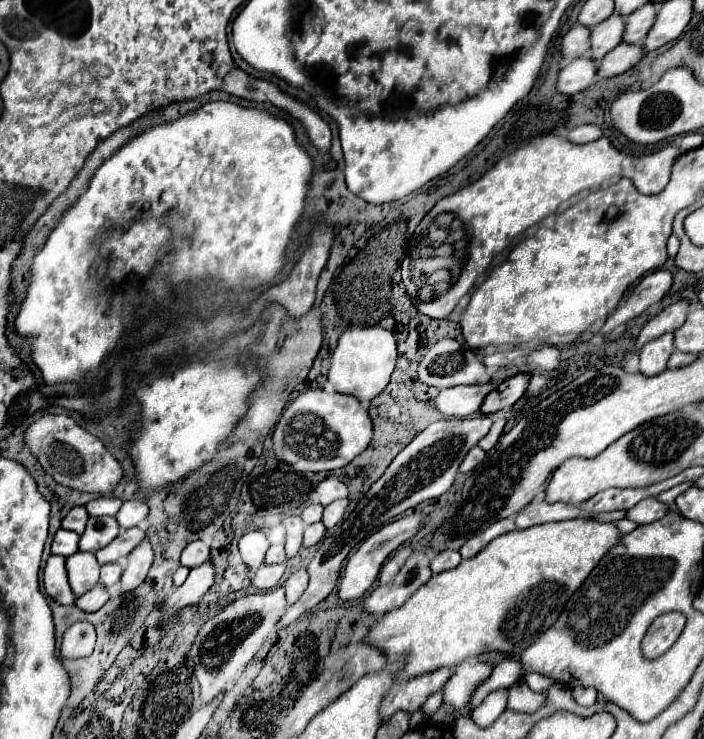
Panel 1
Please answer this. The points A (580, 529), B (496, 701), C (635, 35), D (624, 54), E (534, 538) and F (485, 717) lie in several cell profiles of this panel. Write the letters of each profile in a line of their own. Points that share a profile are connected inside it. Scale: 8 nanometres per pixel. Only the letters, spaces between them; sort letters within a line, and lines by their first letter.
A E
B F
C
D

